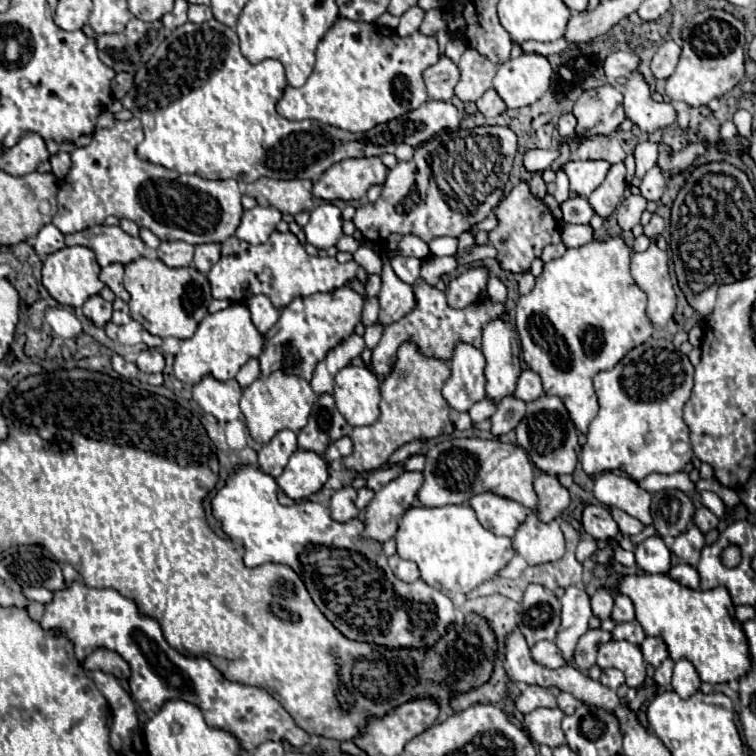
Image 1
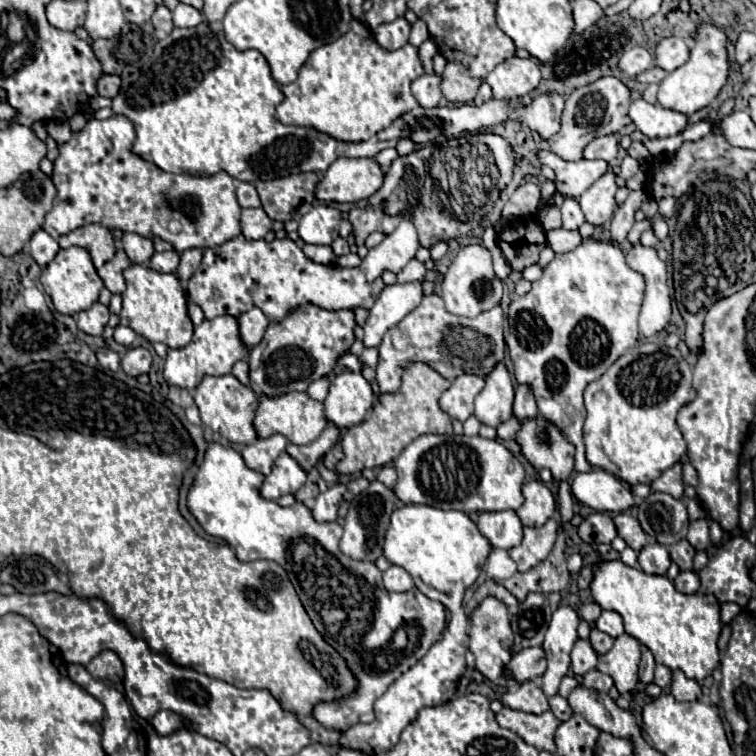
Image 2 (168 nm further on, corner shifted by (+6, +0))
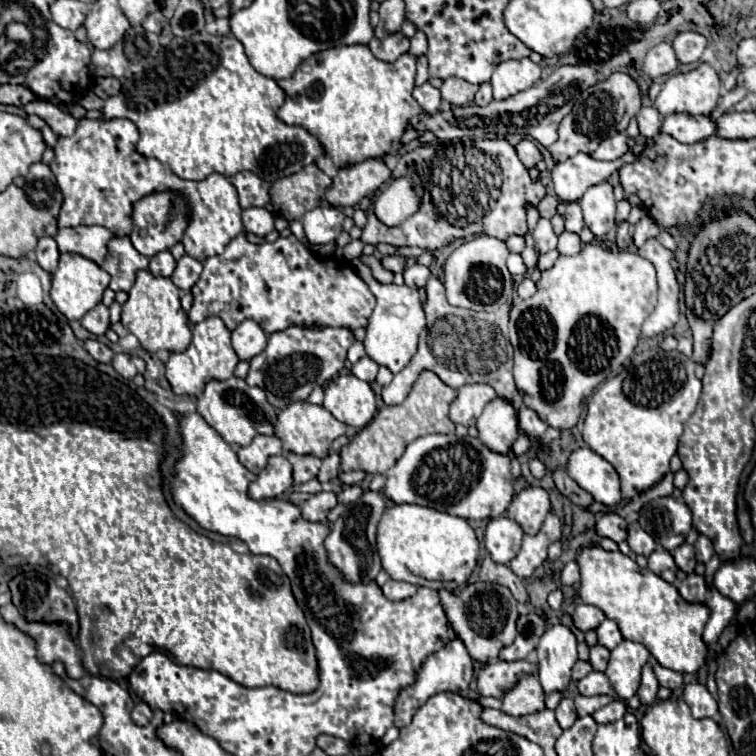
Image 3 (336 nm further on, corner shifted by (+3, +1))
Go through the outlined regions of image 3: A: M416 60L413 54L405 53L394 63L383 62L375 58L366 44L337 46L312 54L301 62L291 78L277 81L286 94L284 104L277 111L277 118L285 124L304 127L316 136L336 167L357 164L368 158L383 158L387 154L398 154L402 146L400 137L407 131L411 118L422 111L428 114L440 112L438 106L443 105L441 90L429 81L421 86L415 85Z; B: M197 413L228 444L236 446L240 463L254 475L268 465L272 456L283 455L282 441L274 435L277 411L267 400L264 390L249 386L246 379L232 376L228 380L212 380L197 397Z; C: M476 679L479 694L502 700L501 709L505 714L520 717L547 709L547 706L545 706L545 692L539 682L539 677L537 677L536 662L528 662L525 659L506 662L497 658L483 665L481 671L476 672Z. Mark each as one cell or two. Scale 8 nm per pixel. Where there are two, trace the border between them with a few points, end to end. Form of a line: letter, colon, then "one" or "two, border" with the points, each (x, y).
A: two, border (415, 85), (412, 90), (412, 96), (423, 110)
B: two, border (273, 435), (258, 433), (246, 445), (236, 447)
C: two, border (536, 675), (525, 674), (502, 699)

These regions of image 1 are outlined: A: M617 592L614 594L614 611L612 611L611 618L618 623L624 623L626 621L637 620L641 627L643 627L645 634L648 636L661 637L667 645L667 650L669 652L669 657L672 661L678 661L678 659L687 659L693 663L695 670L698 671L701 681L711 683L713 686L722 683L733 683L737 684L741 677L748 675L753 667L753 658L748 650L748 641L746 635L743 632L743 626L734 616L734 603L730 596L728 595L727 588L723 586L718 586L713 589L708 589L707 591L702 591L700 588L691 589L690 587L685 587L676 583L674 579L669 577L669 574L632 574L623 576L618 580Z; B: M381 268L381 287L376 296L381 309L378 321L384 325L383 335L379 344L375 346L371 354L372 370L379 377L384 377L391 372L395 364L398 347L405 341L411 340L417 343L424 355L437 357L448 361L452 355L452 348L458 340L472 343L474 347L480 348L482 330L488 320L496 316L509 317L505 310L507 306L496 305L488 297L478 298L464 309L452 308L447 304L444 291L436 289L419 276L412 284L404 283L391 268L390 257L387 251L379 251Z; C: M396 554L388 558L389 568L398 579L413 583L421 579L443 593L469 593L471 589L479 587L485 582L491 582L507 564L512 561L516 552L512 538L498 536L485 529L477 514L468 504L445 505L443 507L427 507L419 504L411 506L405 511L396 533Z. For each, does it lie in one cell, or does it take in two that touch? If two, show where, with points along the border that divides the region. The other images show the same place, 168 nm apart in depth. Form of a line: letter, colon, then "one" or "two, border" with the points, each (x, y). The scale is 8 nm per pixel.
A: two, border (617, 592), (622, 592), (630, 599), (634, 607), (636, 619)
B: two, border (412, 284), (414, 305), (405, 314), (384, 326)
C: two, border (396, 554), (412, 560), (419, 571)

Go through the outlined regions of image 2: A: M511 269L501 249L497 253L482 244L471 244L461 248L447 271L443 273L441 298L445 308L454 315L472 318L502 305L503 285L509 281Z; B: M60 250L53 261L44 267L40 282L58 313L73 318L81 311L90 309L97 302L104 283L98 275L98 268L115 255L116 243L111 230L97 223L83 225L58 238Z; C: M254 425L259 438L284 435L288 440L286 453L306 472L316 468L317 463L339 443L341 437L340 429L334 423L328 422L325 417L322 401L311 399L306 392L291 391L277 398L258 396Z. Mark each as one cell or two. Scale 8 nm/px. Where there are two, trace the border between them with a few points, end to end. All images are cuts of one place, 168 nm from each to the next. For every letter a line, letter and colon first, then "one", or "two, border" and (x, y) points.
A: two, border (491, 251), (494, 273), (500, 279), (506, 281)
B: two, border (60, 248), (73, 245), (80, 246), (89, 255), (96, 269)
C: two, border (328, 422), (322, 431), (310, 442), (300, 445), (288, 442)

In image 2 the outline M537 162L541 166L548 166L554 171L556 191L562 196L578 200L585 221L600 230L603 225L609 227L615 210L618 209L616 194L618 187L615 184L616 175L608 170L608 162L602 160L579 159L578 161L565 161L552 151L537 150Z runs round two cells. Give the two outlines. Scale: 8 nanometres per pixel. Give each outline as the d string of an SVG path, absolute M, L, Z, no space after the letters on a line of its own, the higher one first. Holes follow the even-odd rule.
M537 150L536 159L541 166L548 166L554 171L556 191L565 198L575 200L608 170L608 162L602 160L582 158L578 161L565 161L546 150Z
M607 170L578 198L585 221L594 225L597 230L600 230L603 225L605 228L609 227L611 218L618 209L616 202L618 187L615 179L616 175Z

